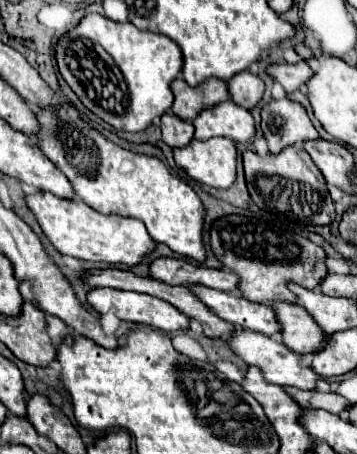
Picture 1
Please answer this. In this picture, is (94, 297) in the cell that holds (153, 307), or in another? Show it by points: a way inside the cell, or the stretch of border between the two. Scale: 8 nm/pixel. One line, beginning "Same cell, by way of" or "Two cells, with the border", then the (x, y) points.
Same cell, by way of (135, 302)

